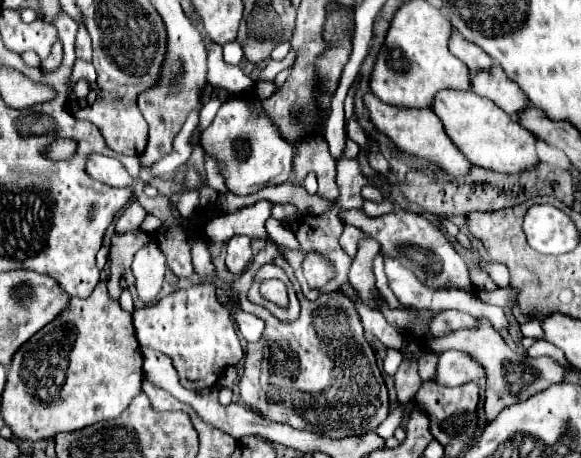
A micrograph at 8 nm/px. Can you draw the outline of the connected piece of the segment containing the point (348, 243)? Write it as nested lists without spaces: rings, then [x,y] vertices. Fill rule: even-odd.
[[[345,224],[343,232],[341,232],[341,238],[339,238],[339,244],[343,246],[343,250],[349,254],[349,256],[355,256],[357,252],[357,240],[363,236],[363,232],[355,226],[349,226]]]

